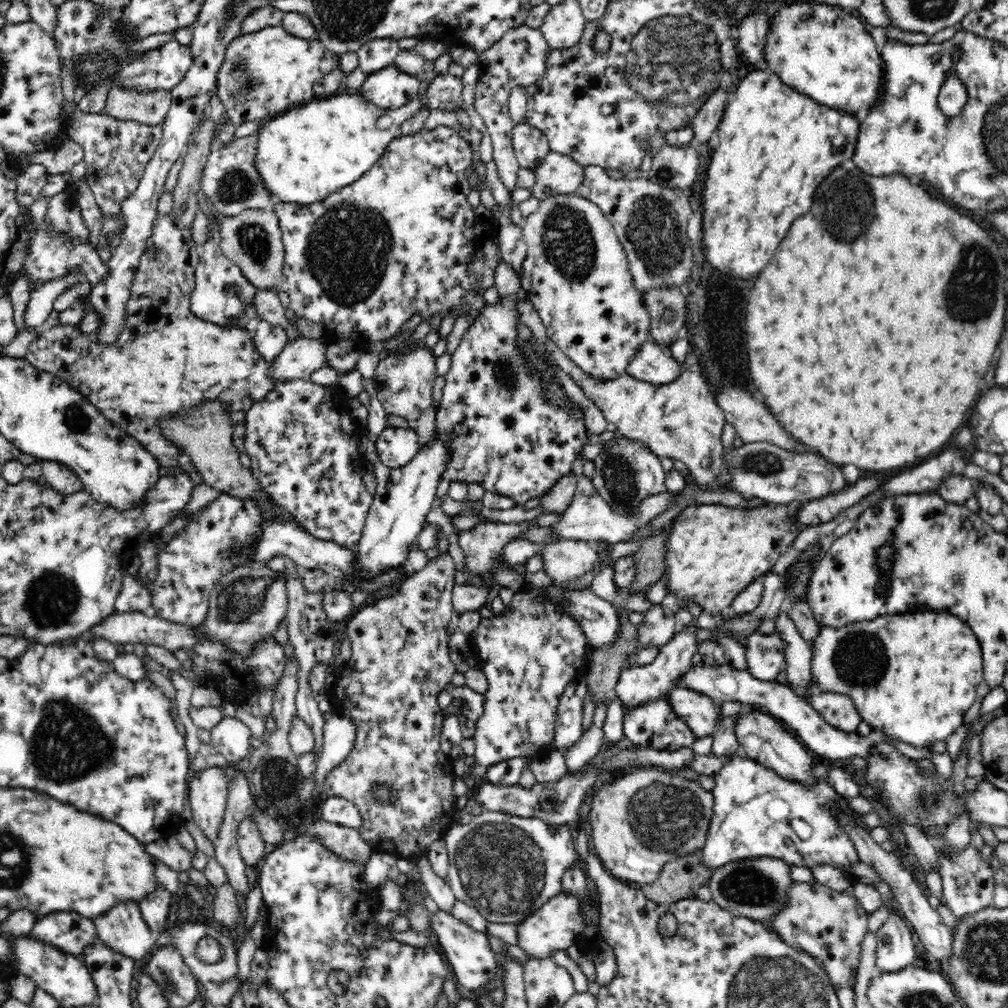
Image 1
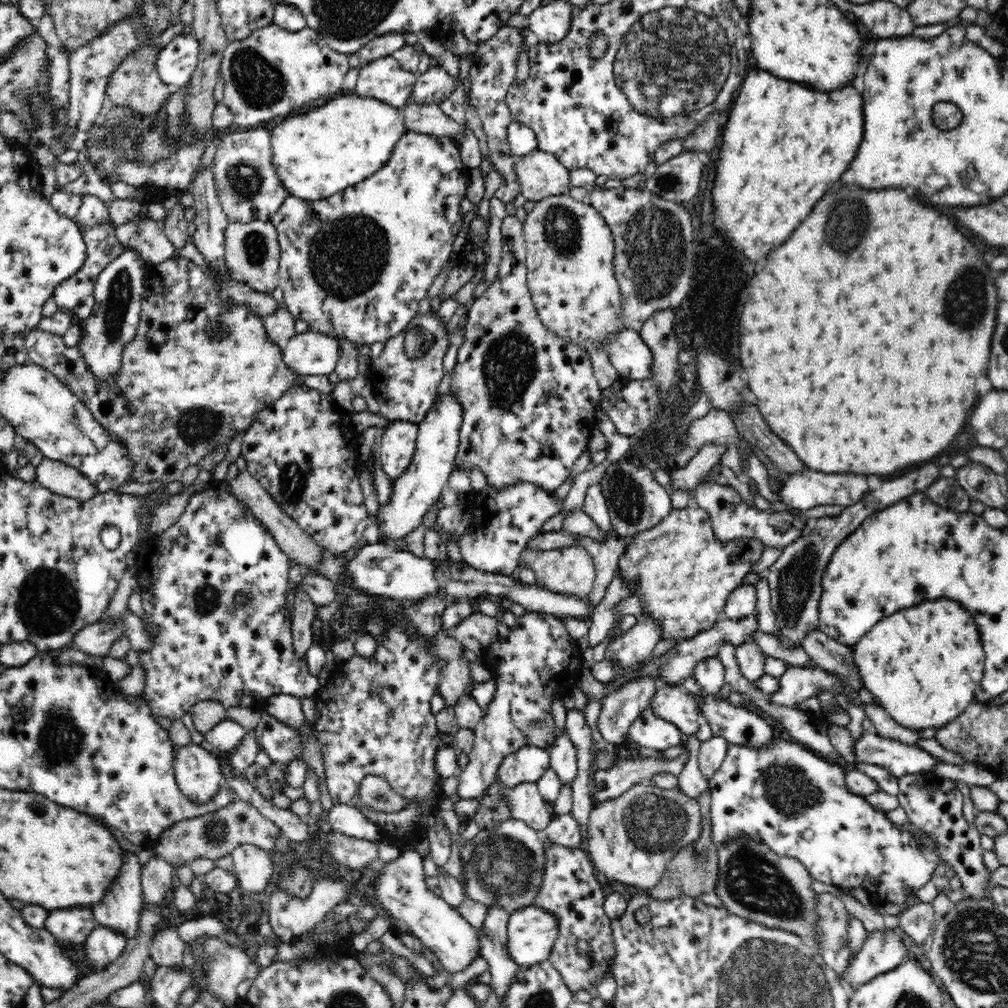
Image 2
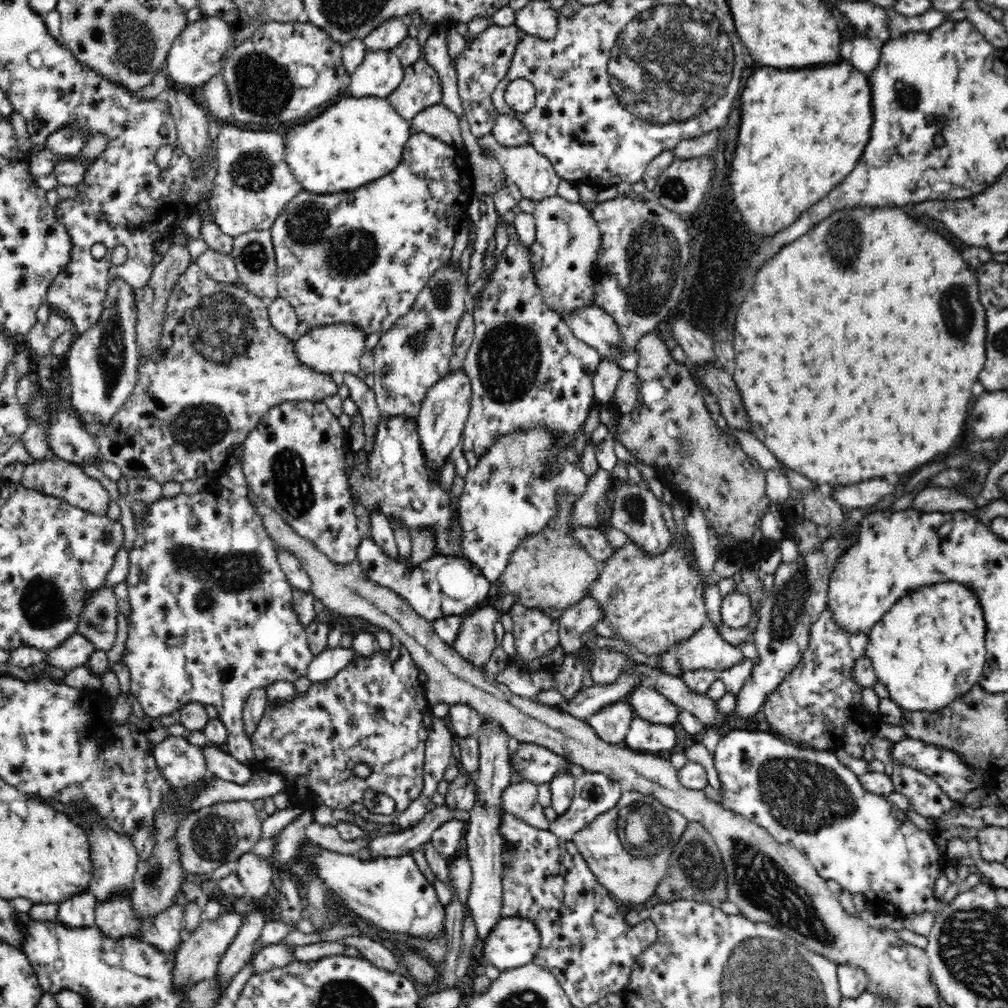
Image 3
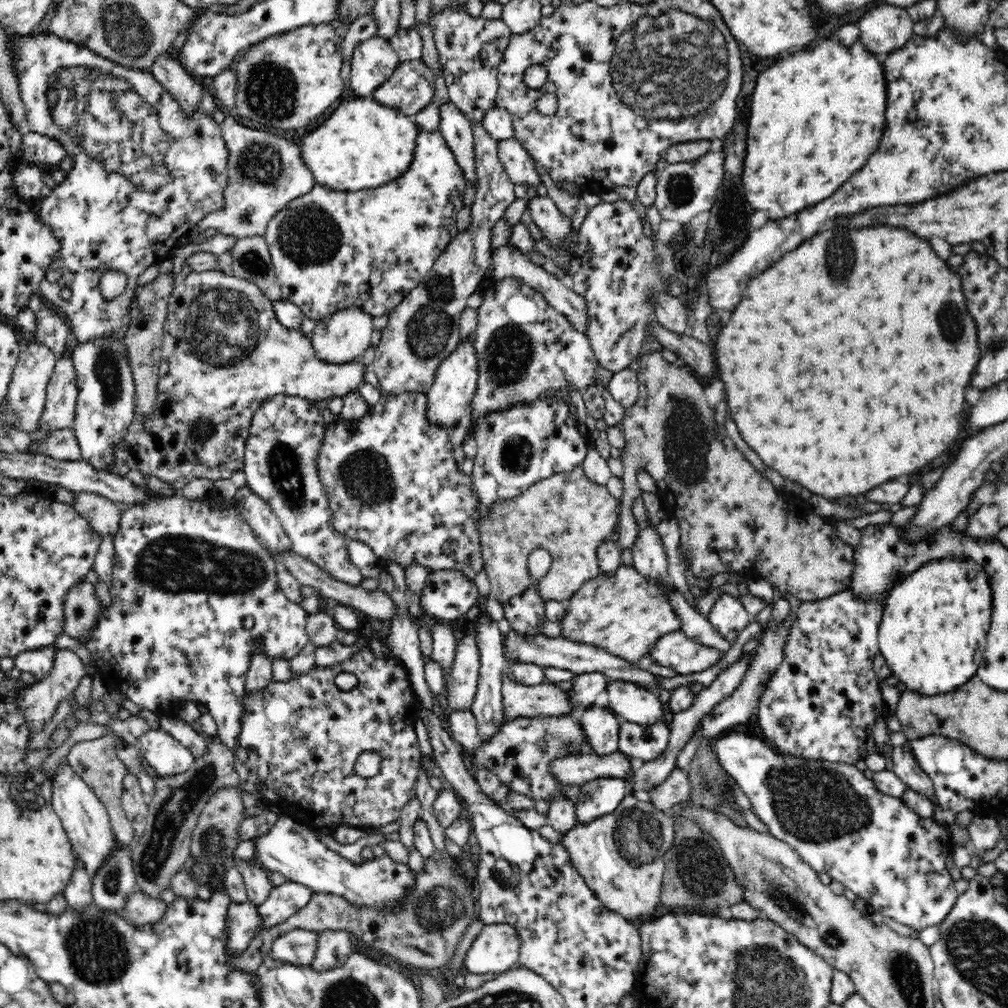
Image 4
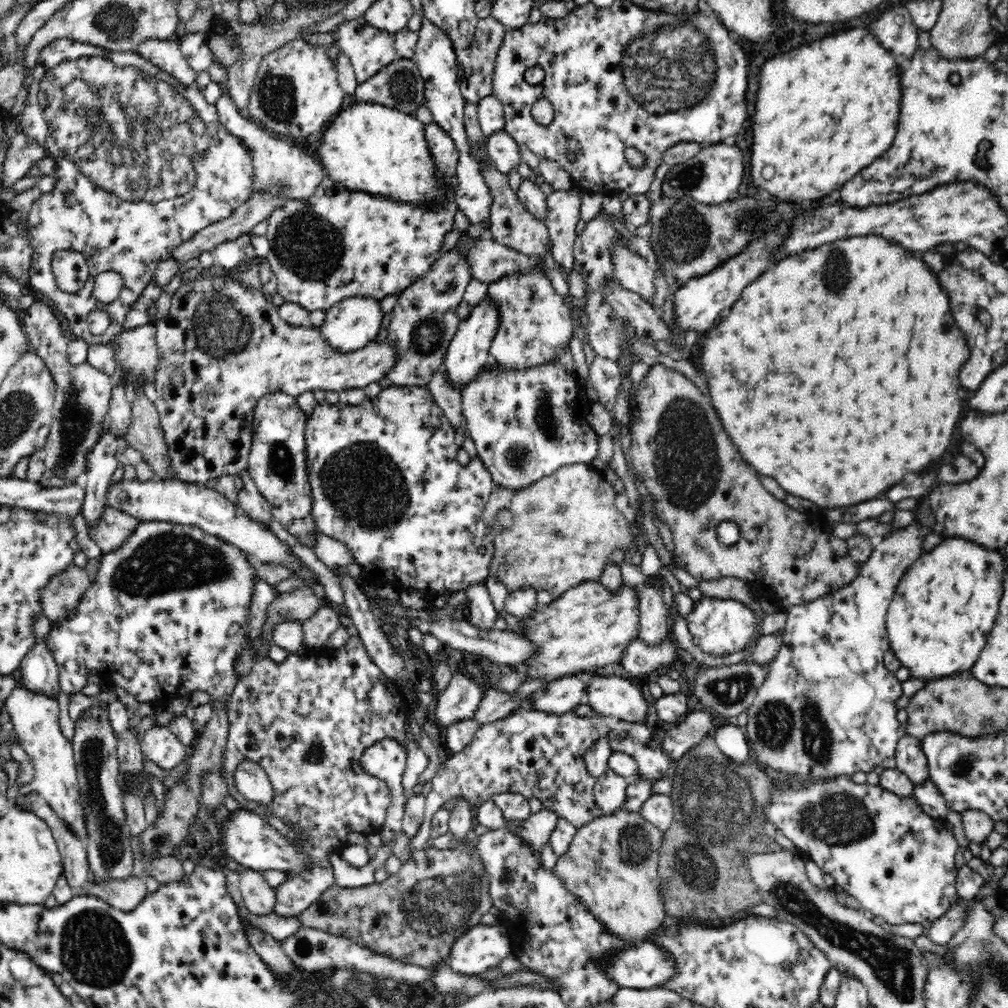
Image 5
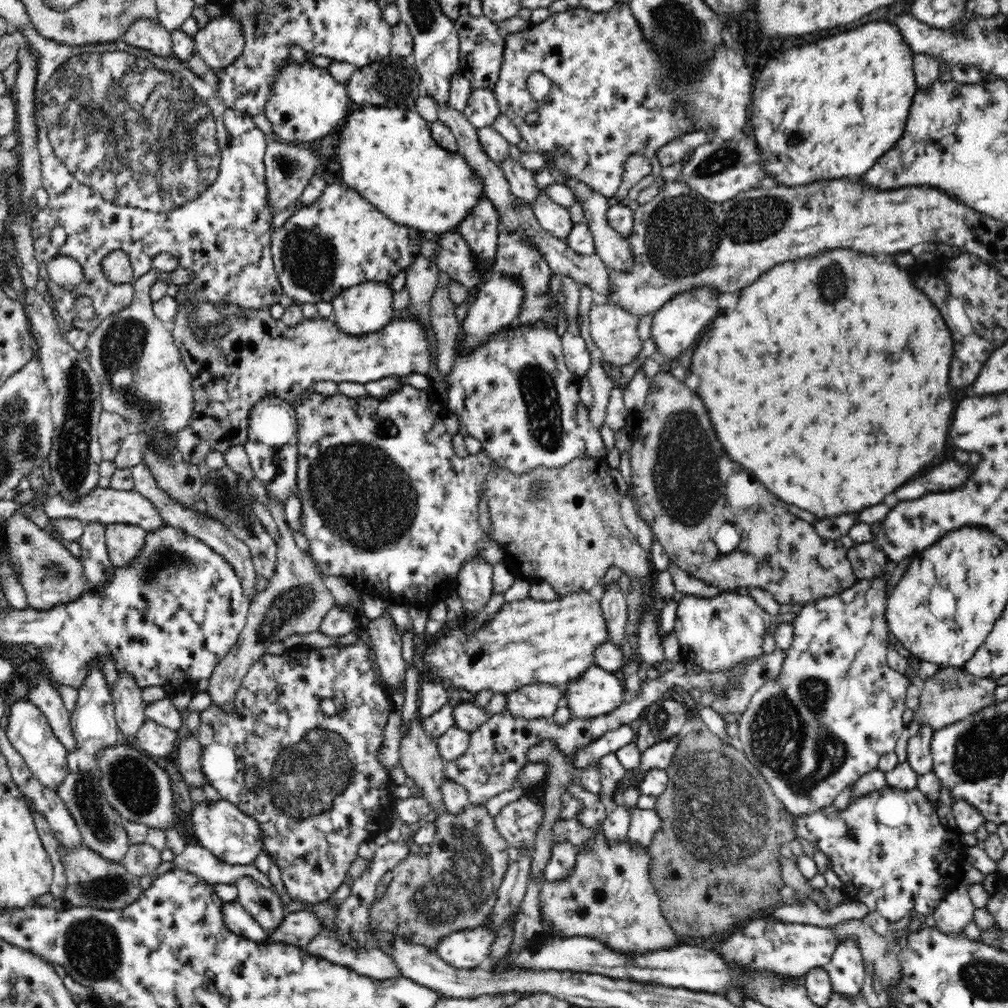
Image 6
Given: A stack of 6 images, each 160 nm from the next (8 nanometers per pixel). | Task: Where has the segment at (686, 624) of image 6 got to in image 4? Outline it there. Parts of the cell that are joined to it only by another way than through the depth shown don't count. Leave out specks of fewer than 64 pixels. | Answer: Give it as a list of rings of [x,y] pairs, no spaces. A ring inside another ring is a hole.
[[[724,594],[716,600],[707,620],[721,636],[735,642],[742,630],[745,630],[746,626],[750,624],[751,617],[746,612],[741,600],[736,600],[734,596]]]

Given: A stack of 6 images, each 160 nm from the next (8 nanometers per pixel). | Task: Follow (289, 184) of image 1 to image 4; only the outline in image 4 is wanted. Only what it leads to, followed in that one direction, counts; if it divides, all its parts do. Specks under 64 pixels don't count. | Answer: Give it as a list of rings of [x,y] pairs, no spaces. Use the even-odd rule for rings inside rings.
[[[358,97],[339,102],[336,110],[320,122],[310,134],[300,138],[300,157],[313,176],[315,184],[340,192],[356,192],[367,188],[378,188],[387,181],[400,176],[414,158],[414,146],[418,134],[412,118],[404,116],[372,97]]]

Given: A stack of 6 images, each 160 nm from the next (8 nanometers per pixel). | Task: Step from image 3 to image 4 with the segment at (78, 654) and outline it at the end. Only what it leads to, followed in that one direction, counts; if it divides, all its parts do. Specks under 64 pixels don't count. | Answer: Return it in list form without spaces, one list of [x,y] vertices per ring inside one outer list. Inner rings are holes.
[[[70,648],[55,649],[52,662],[52,670],[42,680],[26,686],[26,690],[23,691],[19,701],[19,704],[26,707],[26,720],[29,720],[29,724],[33,724],[36,732],[43,730],[44,726],[52,719],[60,702],[72,695],[85,679],[89,679],[82,659]]]

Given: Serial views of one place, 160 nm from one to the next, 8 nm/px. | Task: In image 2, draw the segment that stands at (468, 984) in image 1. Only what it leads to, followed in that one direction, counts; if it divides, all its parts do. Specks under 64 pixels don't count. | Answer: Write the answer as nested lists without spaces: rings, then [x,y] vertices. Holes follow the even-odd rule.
[[[415,849],[402,850],[399,857],[386,863],[384,872],[378,875],[374,883],[374,896],[370,901],[377,903],[382,914],[394,918],[394,931],[398,933],[403,929],[416,935],[453,975],[482,958],[480,933],[441,896],[436,896],[428,889],[422,862],[422,857]]]

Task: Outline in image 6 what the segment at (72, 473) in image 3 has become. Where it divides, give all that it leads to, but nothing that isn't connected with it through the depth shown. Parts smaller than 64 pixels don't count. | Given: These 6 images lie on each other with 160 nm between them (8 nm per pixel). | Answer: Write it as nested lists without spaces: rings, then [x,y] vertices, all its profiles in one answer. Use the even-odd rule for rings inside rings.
[[[115,522],[107,524],[105,543],[114,566],[122,568],[138,556],[146,529],[139,524]]]

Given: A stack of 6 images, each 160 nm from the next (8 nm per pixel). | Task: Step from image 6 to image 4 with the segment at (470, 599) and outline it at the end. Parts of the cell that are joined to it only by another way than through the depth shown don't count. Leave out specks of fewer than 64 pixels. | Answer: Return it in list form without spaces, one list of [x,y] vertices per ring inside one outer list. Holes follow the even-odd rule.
[[[478,615],[476,622],[479,622],[477,625],[477,632],[479,634],[477,636],[479,636],[478,649],[480,649],[480,676],[478,678],[477,694],[470,710],[474,713],[477,720],[477,733],[481,738],[481,744],[488,744],[507,722],[506,715],[504,715],[505,706],[503,705],[503,695],[501,692],[502,670],[505,668],[504,649],[502,648],[504,638],[497,624],[488,621],[486,615]]]

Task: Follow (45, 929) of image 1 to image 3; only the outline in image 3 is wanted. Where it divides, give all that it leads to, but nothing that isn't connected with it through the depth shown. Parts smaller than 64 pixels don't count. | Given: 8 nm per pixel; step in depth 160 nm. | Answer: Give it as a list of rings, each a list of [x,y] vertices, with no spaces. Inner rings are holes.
[[[88,890],[82,896],[57,905],[56,921],[66,928],[88,928],[95,924],[97,902]]]

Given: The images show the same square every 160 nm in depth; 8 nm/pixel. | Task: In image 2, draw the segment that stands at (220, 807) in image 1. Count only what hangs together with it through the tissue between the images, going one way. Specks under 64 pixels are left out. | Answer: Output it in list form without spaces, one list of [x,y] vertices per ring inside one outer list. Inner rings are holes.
[[[200,744],[177,748],[174,766],[176,780],[183,796],[192,804],[210,804],[225,783],[222,764],[216,753],[206,751]]]

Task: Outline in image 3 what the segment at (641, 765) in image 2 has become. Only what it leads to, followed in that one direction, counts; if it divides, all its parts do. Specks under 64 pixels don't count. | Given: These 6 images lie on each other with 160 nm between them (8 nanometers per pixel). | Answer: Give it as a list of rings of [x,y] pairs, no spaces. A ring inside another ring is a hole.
[[[580,772],[575,777],[575,793],[567,811],[557,815],[549,830],[558,839],[574,841],[578,832],[602,812],[616,806],[621,784],[601,772]]]

